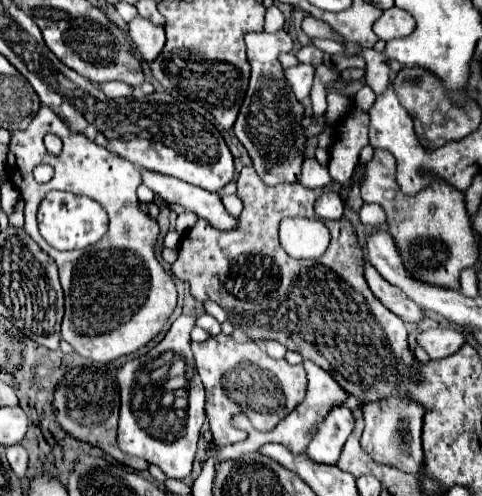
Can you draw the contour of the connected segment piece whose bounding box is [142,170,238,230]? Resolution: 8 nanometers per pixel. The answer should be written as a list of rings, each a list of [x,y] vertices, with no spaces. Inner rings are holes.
[[[142,170],[142,180],[160,200],[184,206],[188,212],[194,212],[198,218],[208,220],[212,228],[220,228],[220,230],[236,228],[238,218],[228,214],[218,194],[200,190],[198,186],[186,184],[172,176],[162,176],[148,170]]]

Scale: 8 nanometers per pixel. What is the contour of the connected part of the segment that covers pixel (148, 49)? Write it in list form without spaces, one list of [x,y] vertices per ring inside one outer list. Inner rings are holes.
[[[134,18],[130,24],[130,38],[132,44],[136,48],[136,52],[140,54],[140,58],[148,64],[152,64],[152,60],[156,60],[156,56],[160,56],[164,44],[166,44],[166,36],[164,36],[164,28],[154,26],[152,22],[144,20],[144,18]]]

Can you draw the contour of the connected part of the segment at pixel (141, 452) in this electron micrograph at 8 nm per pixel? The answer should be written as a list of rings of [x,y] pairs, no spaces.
[[[180,316],[168,334],[154,346],[148,354],[138,356],[134,360],[128,360],[124,366],[118,368],[116,372],[116,382],[120,388],[120,424],[118,424],[118,446],[122,452],[128,456],[138,456],[148,460],[150,464],[156,464],[158,468],[164,470],[168,478],[186,478],[192,470],[194,454],[198,448],[198,438],[200,438],[200,428],[206,420],[204,414],[204,388],[200,382],[200,376],[196,372],[194,356],[190,350],[190,330],[194,328],[194,318],[190,316]]]

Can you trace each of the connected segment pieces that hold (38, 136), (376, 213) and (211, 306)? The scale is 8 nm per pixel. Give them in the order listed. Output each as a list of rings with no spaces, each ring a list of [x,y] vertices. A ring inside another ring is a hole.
[[[40,106],[38,114],[34,116],[34,120],[30,122],[30,126],[26,130],[12,132],[12,140],[10,140],[8,146],[10,146],[10,152],[8,152],[8,160],[6,160],[6,172],[8,172],[10,182],[16,184],[22,198],[26,200],[24,230],[30,234],[30,238],[46,254],[50,254],[54,258],[54,262],[58,266],[60,282],[62,282],[64,296],[66,296],[66,314],[64,314],[64,322],[62,322],[62,340],[66,340],[82,358],[88,358],[88,360],[100,362],[100,364],[112,362],[120,356],[128,356],[132,352],[136,352],[138,348],[146,346],[164,328],[170,314],[174,312],[174,308],[176,308],[176,286],[174,286],[172,274],[168,274],[162,268],[162,262],[154,254],[154,244],[156,244],[156,238],[158,238],[158,232],[160,232],[158,222],[150,220],[146,214],[142,214],[138,210],[136,188],[142,184],[140,168],[130,164],[128,160],[108,152],[106,148],[94,144],[86,136],[72,132],[46,106]],[[48,132],[62,138],[64,150],[62,150],[60,156],[54,156],[46,150],[44,136]],[[38,164],[50,164],[54,168],[54,180],[50,180],[48,184],[36,184],[36,180],[32,178],[32,170]],[[52,190],[62,190],[62,192],[88,196],[88,198],[96,200],[108,212],[110,226],[108,226],[108,232],[102,236],[100,242],[96,242],[88,248],[70,250],[70,252],[60,252],[60,250],[48,246],[48,242],[40,236],[40,230],[38,230],[38,224],[36,224],[36,208],[40,208],[40,200],[44,200],[46,194],[52,192]]]
[[[364,204],[360,208],[360,220],[370,228],[378,228],[384,224],[384,210],[378,204]]]
[[[206,300],[204,302],[204,310],[206,310],[206,314],[210,314],[210,316],[214,316],[218,322],[226,322],[226,312],[216,304],[216,302],[210,302],[210,300]]]

